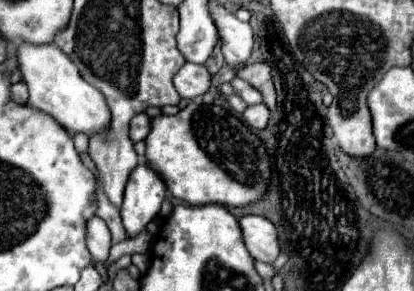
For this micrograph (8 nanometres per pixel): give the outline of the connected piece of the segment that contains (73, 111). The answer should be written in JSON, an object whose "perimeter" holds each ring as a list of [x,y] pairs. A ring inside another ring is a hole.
{"perimeter":[[[22,44],[18,46],[18,62],[22,70],[22,78],[28,86],[28,104],[36,106],[38,110],[50,114],[60,126],[72,130],[74,134],[86,134],[92,138],[94,134],[108,134],[110,130],[110,110],[104,102],[104,96],[92,88],[80,72],[76,70],[74,62],[60,52],[56,44]]]}

